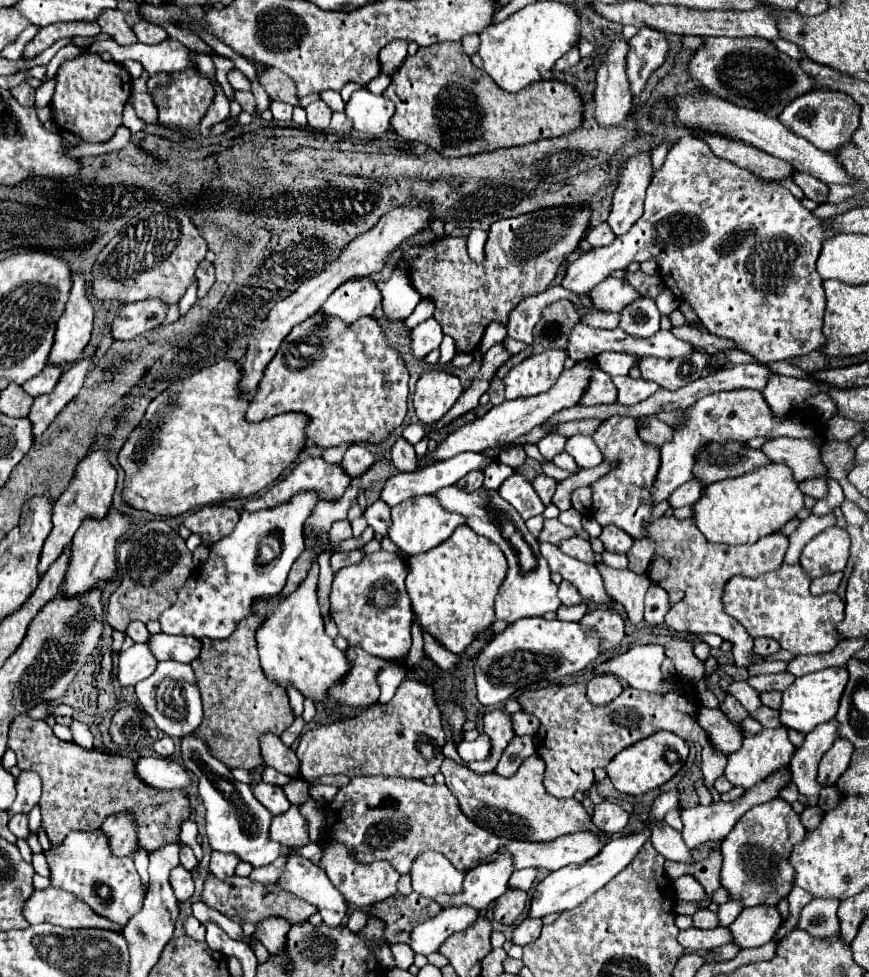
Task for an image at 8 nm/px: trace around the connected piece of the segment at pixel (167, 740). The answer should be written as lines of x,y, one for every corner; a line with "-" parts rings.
162,736
162,738
158,738
154,743
154,750
156,750
160,756
170,758
172,752
174,752
174,742
172,742
172,738
170,738
170,736

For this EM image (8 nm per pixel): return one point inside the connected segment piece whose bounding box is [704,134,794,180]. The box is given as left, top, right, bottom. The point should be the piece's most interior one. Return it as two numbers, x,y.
747,157

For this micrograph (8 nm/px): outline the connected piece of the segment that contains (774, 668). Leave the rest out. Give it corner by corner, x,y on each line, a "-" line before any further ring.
762,660
754,666
750,666
750,676
758,676
758,674
778,674
778,672
784,672
786,670
786,662
768,662
768,660

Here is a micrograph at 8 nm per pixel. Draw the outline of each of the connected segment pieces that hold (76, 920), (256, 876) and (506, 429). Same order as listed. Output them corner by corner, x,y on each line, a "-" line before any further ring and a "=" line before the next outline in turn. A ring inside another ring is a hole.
56,886
34,890
30,894
30,900
26,900
22,914
30,924
50,922
62,928
106,928
120,932
114,922
94,914
90,906
80,902
74,894
64,892
=
286,856
278,858
278,862
272,862
270,866
262,866
260,870
252,870
252,874
248,876
252,882
260,882
264,886
268,884
274,884
278,880
278,874
282,872
282,866
286,862
=
582,360
578,364
574,364
574,368
570,370
564,370
560,374
560,378
556,380
556,384
544,392
544,394
538,394
534,398
518,398
518,400
506,400
504,404
500,406
494,406
488,414
484,414
482,418
476,418
474,422
458,428
456,432
452,432
442,444
438,444
436,452
434,454
426,454
424,460
418,460
418,470
424,468
424,464
434,464
438,460
446,460
446,458
452,458
456,454
462,454
462,452
482,452
486,448
492,448
492,446
502,446
502,444
508,444
512,442
514,438
530,432
534,426
542,424
546,418
550,418
550,414
556,414
564,408
570,408
574,404
580,402
582,394
586,392
588,388
588,382
592,378
592,364
590,360

